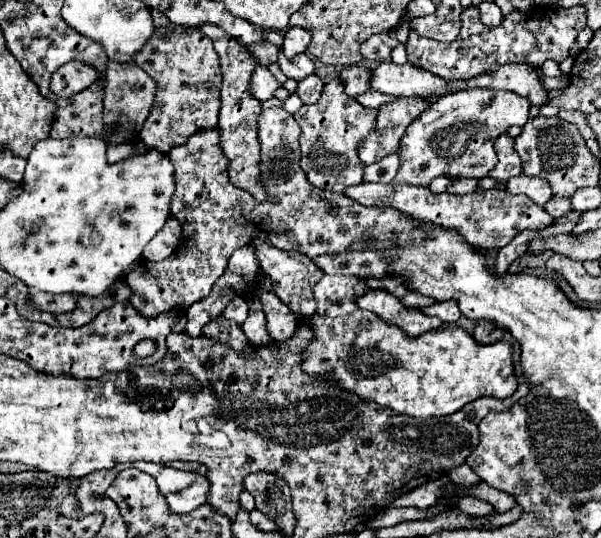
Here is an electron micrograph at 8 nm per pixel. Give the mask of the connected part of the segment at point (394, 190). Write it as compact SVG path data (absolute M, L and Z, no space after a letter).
M360 183L358 187L350 187L346 191L348 197L362 205L384 205L394 207L414 219L432 221L442 227L450 227L460 231L468 243L478 249L502 249L510 239L524 229L542 229L548 227L554 219L526 195L512 195L502 189L476 189L468 195L450 195L450 193L432 193L428 187L414 187L414 185L372 185Z

